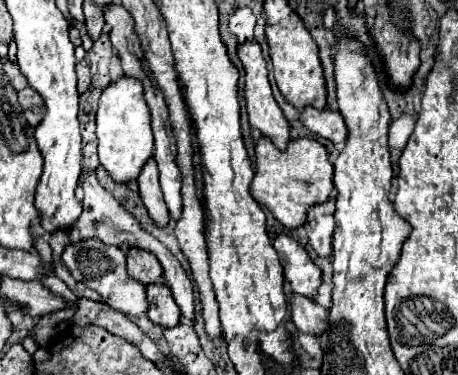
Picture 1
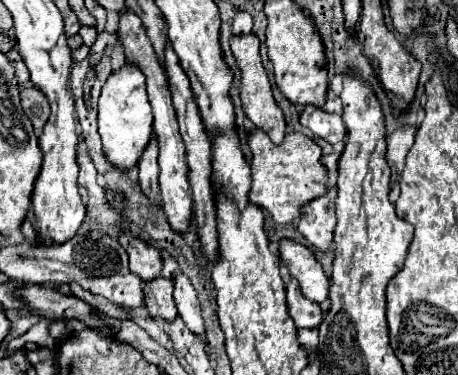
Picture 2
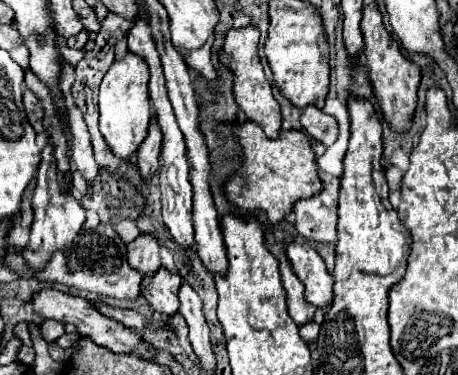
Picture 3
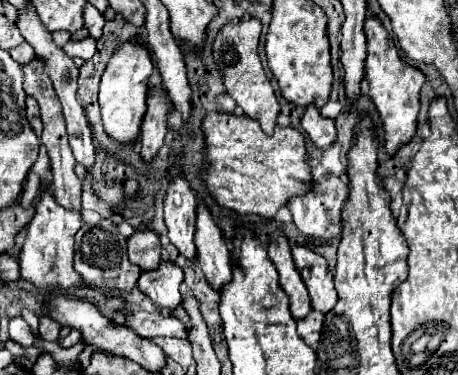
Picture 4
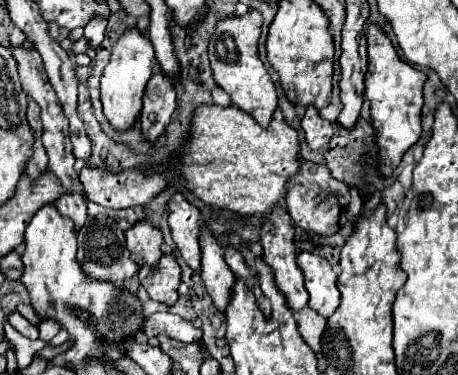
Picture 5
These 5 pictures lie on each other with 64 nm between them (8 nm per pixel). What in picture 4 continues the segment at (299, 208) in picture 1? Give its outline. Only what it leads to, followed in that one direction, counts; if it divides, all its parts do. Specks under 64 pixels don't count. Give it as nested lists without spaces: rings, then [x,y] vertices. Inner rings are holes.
[[[212,112],[204,122],[208,146],[208,170],[202,176],[206,190],[214,200],[238,214],[260,214],[274,218],[282,206],[292,198],[304,196],[312,188],[310,160],[306,154],[306,140],[294,128],[274,128],[272,136],[266,136],[248,116],[234,116],[228,112]]]

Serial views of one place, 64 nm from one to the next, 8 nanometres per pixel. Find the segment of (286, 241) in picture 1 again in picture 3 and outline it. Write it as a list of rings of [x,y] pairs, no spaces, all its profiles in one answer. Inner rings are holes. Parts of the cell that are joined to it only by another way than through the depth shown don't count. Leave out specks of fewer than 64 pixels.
[[[288,244],[286,246],[288,262],[294,270],[294,274],[304,284],[306,300],[318,308],[332,302],[332,276],[328,274],[322,258],[310,244]]]

